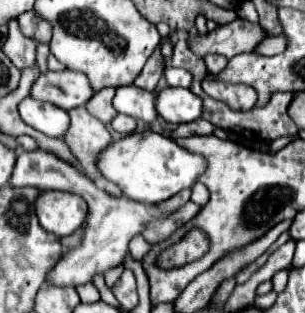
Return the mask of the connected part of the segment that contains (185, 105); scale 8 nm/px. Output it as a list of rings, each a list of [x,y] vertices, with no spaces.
[[[165,87],[155,97],[155,109],[167,123],[189,123],[201,117],[201,99],[189,89]]]

